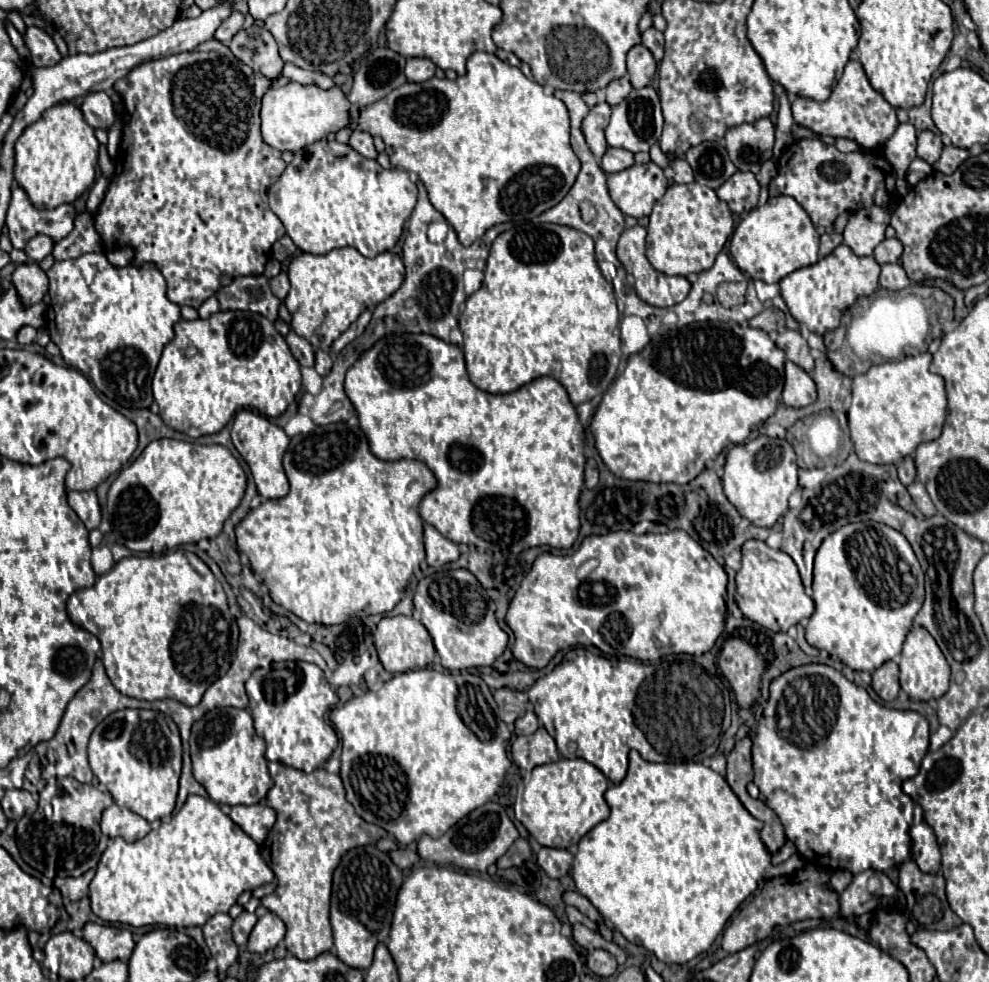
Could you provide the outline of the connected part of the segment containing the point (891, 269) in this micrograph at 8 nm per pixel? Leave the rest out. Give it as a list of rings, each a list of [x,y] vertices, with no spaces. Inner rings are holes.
[[[899,263],[881,265],[881,277],[879,277],[879,285],[881,285],[881,287],[899,291],[899,289],[905,289],[909,283],[911,283],[911,281],[909,281],[905,269],[903,269]]]

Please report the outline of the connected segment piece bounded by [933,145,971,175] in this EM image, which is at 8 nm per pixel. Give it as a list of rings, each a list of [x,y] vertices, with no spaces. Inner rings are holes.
[[[947,145],[941,153],[941,159],[933,165],[933,169],[945,173],[945,175],[951,175],[965,159],[969,159],[971,153],[967,149],[959,149],[959,147],[953,147],[953,145]]]

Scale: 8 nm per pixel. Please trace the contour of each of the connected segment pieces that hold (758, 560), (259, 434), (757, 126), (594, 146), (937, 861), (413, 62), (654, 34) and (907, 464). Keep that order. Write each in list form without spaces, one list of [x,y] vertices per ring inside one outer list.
[[[757,539],[745,541],[741,569],[737,571],[735,579],[737,579],[735,601],[741,613],[769,631],[787,631],[789,627],[801,623],[803,619],[809,619],[815,611],[815,603],[805,593],[793,559],[783,551],[771,549],[763,541]]]
[[[245,409],[245,411],[239,411],[235,421],[233,421],[231,439],[233,439],[233,445],[239,451],[239,455],[247,461],[247,465],[253,473],[259,495],[263,499],[281,499],[281,497],[285,497],[289,493],[289,481],[287,481],[287,475],[283,471],[281,459],[283,459],[283,453],[289,445],[287,433],[281,427],[277,427],[275,423],[271,423],[269,419],[265,419],[261,415],[255,415],[253,411]]]
[[[769,117],[731,127],[725,135],[729,157],[739,171],[757,173],[761,165],[773,157],[773,143],[775,127]]]
[[[597,103],[591,113],[587,115],[587,119],[583,121],[583,133],[585,133],[585,139],[589,143],[589,149],[593,151],[593,155],[597,159],[601,159],[607,151],[607,141],[605,141],[605,127],[611,119],[611,107],[607,103]]]
[[[927,823],[913,825],[909,829],[913,839],[913,859],[923,873],[937,873],[941,867],[941,853],[937,845],[937,837]]]
[[[407,59],[405,77],[409,83],[423,83],[435,75],[435,63],[429,59]]]
[[[649,27],[649,29],[641,35],[641,43],[653,53],[655,61],[661,61],[661,59],[663,59],[665,39],[663,39],[663,33],[661,33],[661,31],[657,31],[655,27]]]
[[[913,457],[903,459],[903,461],[897,465],[897,471],[899,471],[899,481],[901,481],[903,485],[911,485],[911,483],[917,479],[917,469],[915,469]]]

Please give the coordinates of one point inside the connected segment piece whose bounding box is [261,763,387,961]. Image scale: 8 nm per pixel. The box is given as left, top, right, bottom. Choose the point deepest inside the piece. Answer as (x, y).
(315, 825)

